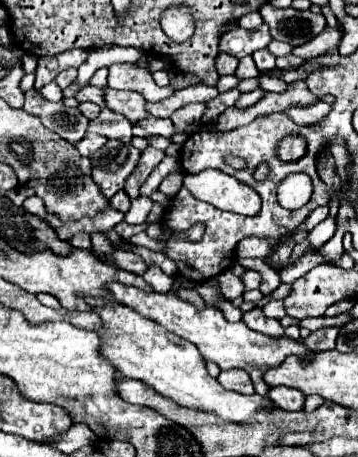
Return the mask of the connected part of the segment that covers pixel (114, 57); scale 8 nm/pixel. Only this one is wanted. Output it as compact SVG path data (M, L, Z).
M103 46L103 48L91 49L87 60L78 67L77 82L69 84L63 90L63 96L75 96L81 88L89 84L91 76L99 68L123 62L123 56L131 56L131 62L137 62L143 56L143 52L139 52L135 48L121 48L121 46Z

